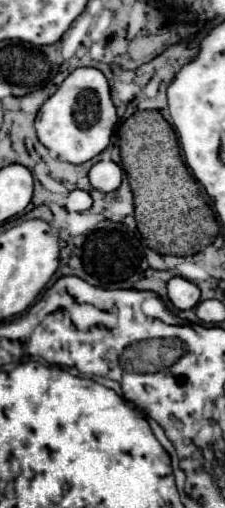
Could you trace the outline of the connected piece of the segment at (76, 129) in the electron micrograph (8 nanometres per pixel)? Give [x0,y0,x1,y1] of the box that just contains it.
[34,68,118,164]

